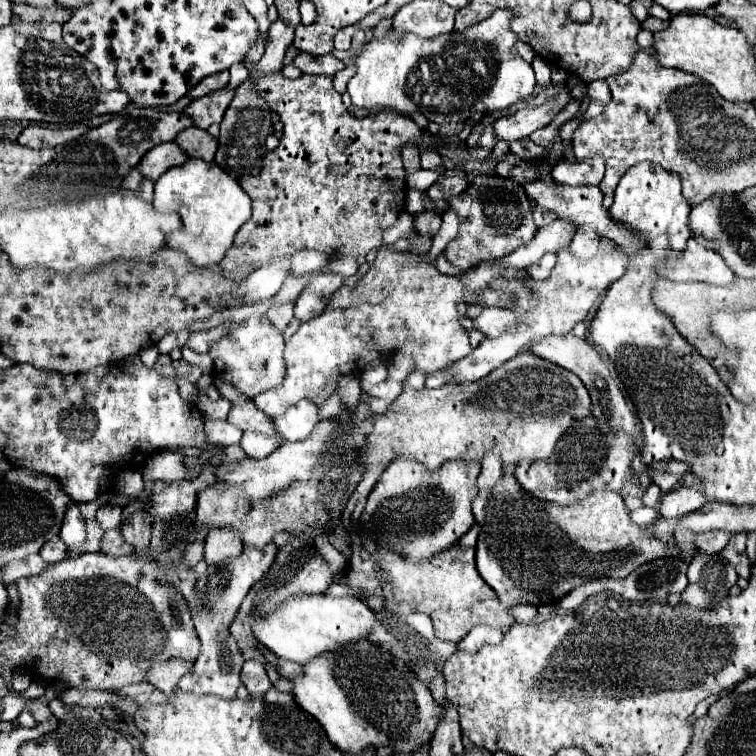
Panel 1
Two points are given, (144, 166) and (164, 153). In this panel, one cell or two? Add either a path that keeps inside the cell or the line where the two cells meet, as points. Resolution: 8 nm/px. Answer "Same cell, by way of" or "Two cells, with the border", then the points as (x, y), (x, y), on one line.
Same cell, by way of (153, 160)

